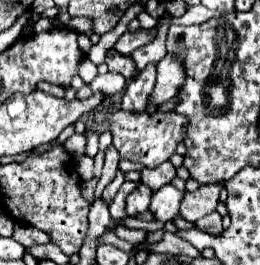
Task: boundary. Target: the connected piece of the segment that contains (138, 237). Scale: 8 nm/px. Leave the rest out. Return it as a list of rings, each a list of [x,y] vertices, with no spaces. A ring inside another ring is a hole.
[[[124,225],[115,227],[115,233],[119,238],[132,245],[138,245],[148,238],[148,233],[141,229],[129,229]]]

